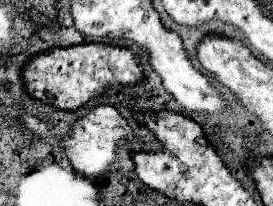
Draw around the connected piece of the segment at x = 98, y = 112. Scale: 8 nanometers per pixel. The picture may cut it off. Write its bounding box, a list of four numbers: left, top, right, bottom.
[60,104,138,176]

